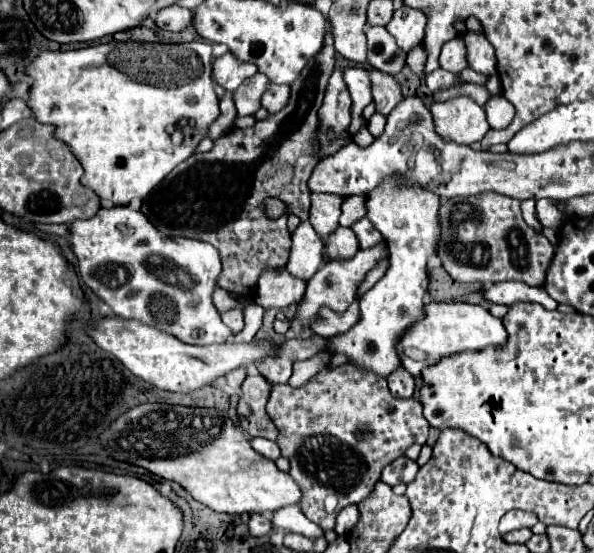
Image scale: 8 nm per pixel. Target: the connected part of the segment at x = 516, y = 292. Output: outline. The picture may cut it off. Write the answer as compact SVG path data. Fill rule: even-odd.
M501 281L493 283L491 287L481 287L483 299L489 303L499 303L499 305L515 305L519 301L531 301L539 303L545 309L557 309L557 303L547 295L543 287L529 287L523 281Z

